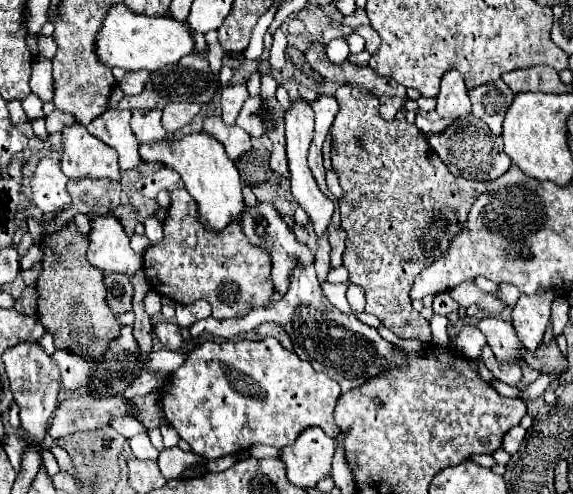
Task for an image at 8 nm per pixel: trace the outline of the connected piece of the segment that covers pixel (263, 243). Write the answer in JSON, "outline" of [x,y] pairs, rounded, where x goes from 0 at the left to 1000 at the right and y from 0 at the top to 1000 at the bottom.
{"outline":[[[450,413],[447,421],[429,421],[426,433],[422,433],[422,470],[429,474],[436,494],[454,498],[454,502],[471,510],[471,522],[475,522],[475,575],[478,575],[478,591],[489,595],[489,599],[496,599],[503,591],[503,583],[506,583],[503,563],[506,563],[506,551],[517,538],[548,534],[548,514],[541,510],[541,502],[517,486],[517,474],[499,457],[499,449],[489,441],[482,421],[471,417],[471,413]]]}

